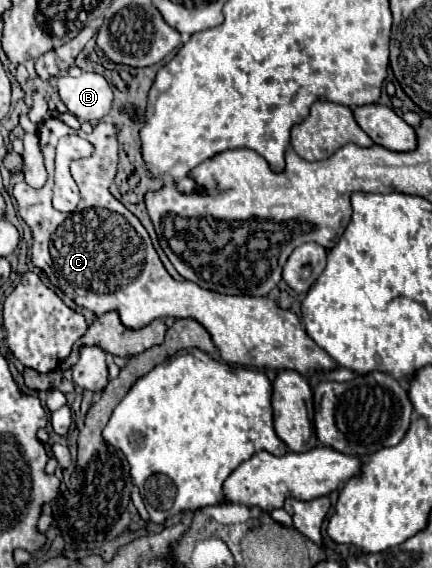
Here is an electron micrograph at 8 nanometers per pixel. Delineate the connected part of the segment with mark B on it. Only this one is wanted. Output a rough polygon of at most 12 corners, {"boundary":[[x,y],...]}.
{"boundary":[[99,73],[59,77],[59,97],[83,121],[103,119],[113,91]]}

